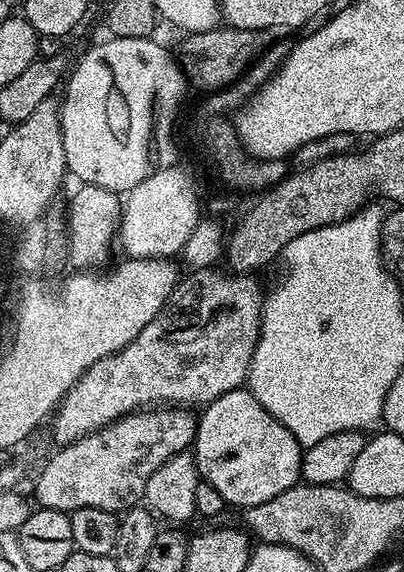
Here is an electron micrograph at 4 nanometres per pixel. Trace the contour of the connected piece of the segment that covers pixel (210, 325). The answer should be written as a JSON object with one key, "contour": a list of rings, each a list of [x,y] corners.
{"contour":[[[204,268],[186,275],[185,280],[183,277],[168,295],[168,301],[154,322],[150,322],[150,326],[146,326],[146,330],[142,330],[134,342],[109,356],[103,363],[97,362],[91,366],[91,371],[83,373],[82,378],[72,384],[70,392],[62,396],[62,402],[59,402],[50,422],[52,440],[56,446],[73,444],[83,436],[99,432],[107,424],[129,416],[134,410],[144,410],[161,402],[172,406],[207,406],[247,381],[248,369],[252,367],[254,350],[260,337],[260,313],[265,293],[260,292],[251,275],[216,271]]]}

